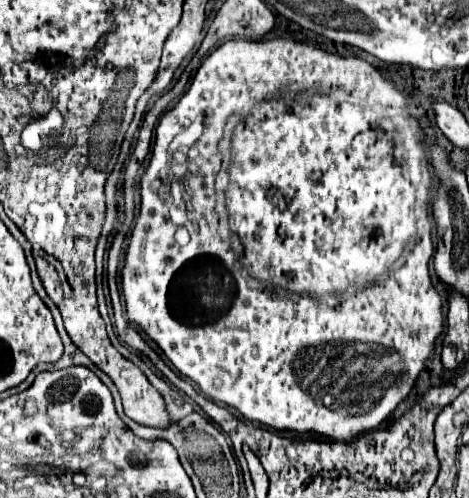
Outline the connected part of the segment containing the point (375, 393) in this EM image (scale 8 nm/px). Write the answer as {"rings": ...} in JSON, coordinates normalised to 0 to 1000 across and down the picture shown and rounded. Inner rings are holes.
{"rings":[[[591,72],[578,80],[497,76],[475,84],[458,104],[450,104],[437,116],[437,124],[407,157],[399,185],[360,225],[348,229],[348,237],[335,249],[322,321],[296,361],[301,418],[296,418],[296,434],[288,438],[284,466],[275,474],[267,530],[258,538],[258,578],[267,594],[267,622],[275,647],[301,659],[348,703],[348,711],[365,723],[365,731],[390,755],[407,759],[446,803],[501,819],[518,839],[565,851],[582,863],[676,871],[684,880],[706,880],[714,888],[744,888],[770,871],[808,859],[808,851],[829,839],[829,831],[846,819],[846,811],[864,803],[881,783],[885,763],[906,735],[906,723],[919,715],[928,699],[928,683],[945,667],[940,594],[923,578],[915,548],[915,524],[925,512],[928,496],[921,482],[923,446],[917,446],[913,420],[923,400],[921,388],[930,380],[930,365],[921,337],[904,313],[906,269],[893,253],[893,241],[876,233],[872,205],[864,201],[864,193],[855,193],[842,169],[821,161],[800,135],[804,133],[791,133],[791,127],[770,116],[753,116],[753,112],[731,116],[680,92],[633,84],[612,72]],[[484,263],[495,267],[493,325],[478,323],[478,309],[465,299]],[[486,331],[488,373],[480,378],[480,414],[484,414],[488,466],[493,466],[488,486],[471,482],[465,470],[467,436],[458,424],[461,373],[456,382],[454,349],[450,349],[458,345],[458,337],[450,333],[461,333],[465,345],[471,339],[486,339]],[[373,369],[377,373],[386,369],[390,382],[399,369],[399,378],[407,382],[399,390],[390,386],[394,394],[390,410],[373,406],[373,390],[365,378]],[[377,414],[390,418],[386,422],[390,434],[382,434],[373,446],[369,418]]]}

